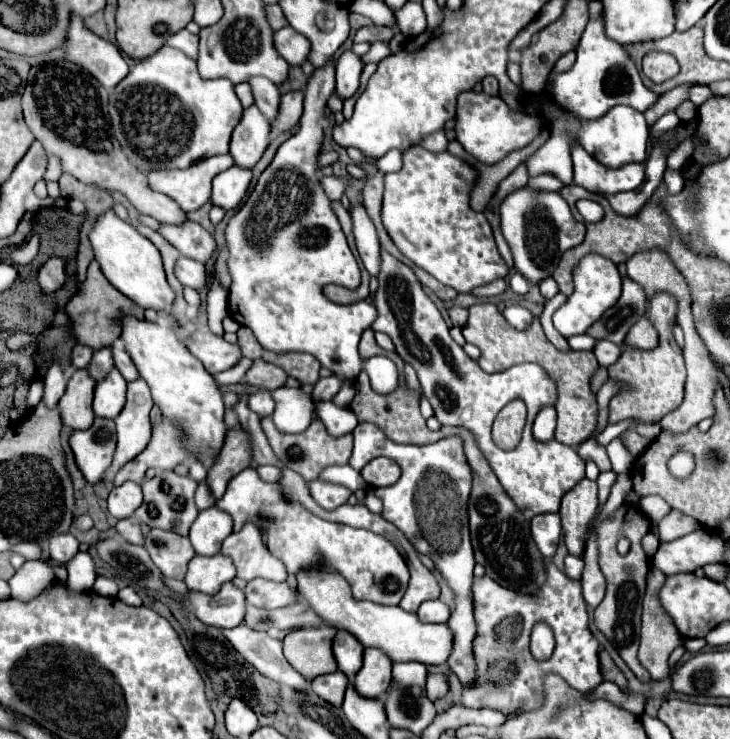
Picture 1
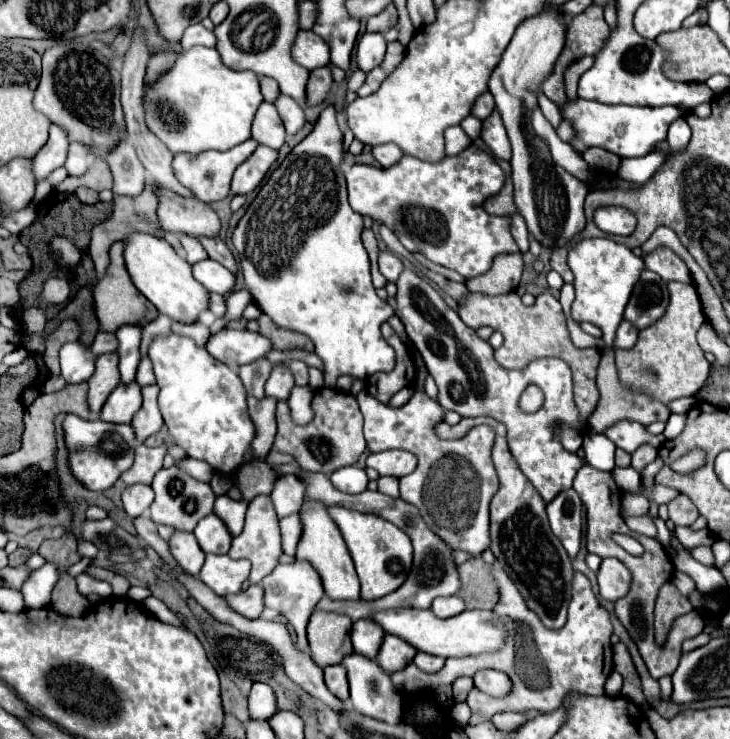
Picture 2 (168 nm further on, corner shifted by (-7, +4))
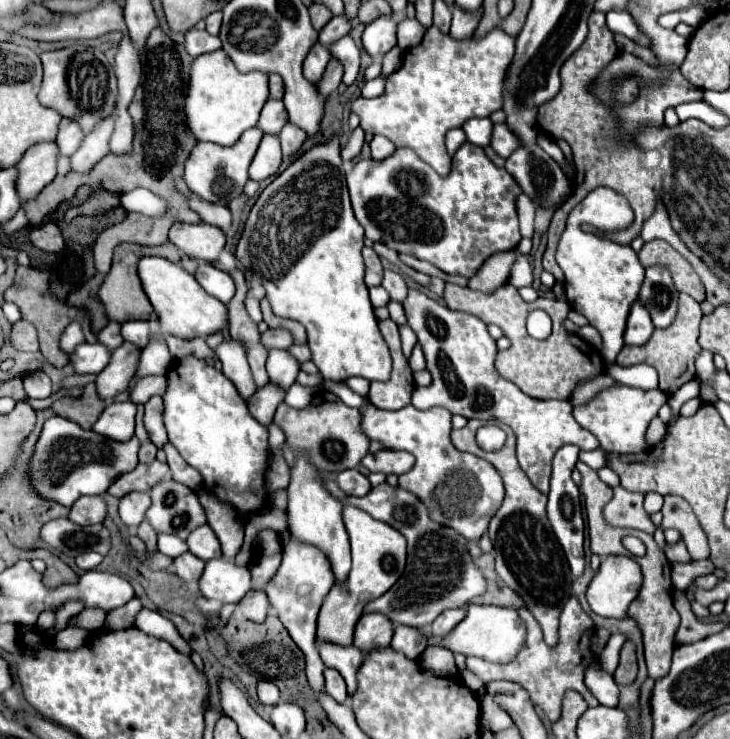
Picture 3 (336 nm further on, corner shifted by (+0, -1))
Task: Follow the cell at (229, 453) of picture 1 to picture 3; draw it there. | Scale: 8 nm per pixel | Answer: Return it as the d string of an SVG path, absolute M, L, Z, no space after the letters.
M266 383L264 387L260 387L250 399L248 399L248 409L252 413L252 417L256 417L256 421L260 421L262 425L268 425L274 419L276 407L284 401L286 391L282 387L278 387L276 383Z

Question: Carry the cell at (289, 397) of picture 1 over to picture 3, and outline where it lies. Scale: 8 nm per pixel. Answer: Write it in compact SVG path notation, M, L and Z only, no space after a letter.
M294 383L288 391L286 391L286 403L288 405L292 405L292 407L296 407L296 409L302 409L302 407L306 407L310 401L312 401L312 395L314 395L314 389L310 389L310 387L304 387L304 385L300 385L300 383Z

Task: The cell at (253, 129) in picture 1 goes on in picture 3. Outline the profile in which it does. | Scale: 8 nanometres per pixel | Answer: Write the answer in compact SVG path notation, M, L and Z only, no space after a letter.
M280 99L266 101L260 113L258 127L264 129L264 133L280 133L286 123L288 123L288 113L284 111L284 103Z

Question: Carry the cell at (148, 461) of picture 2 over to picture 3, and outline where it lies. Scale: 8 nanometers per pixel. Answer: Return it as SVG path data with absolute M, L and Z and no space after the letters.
M154 461L150 465L144 465L140 463L132 473L124 473L122 477L118 477L108 493L112 497L124 497L126 493L132 493L132 491L142 491L148 493L158 481L164 479L164 475L168 473L168 465L166 463L160 463L160 461Z

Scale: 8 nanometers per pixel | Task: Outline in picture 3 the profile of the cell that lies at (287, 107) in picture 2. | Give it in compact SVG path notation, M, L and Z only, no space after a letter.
M284 125L284 129L280 131L280 143L282 143L282 153L284 157L292 157L298 153L298 149L302 147L302 143L306 141L306 133L302 133L302 129L294 129L294 125Z

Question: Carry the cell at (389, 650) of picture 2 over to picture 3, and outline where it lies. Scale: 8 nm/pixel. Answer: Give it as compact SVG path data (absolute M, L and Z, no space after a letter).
M398 625L396 631L394 631L390 647L406 653L406 657L410 657L410 659L416 659L428 647L428 639L426 639L422 629L408 627L408 625Z

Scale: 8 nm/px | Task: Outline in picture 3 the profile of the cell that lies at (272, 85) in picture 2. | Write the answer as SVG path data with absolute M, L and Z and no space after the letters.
M278 73L270 75L270 97L272 99L282 99L284 97L284 81Z

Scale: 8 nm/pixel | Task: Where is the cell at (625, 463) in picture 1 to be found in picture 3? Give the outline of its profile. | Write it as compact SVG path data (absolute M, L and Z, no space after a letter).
M614 383L608 389L602 389L596 397L592 397L588 403L580 405L574 409L576 421L594 433L602 445L604 451L612 453L640 453L648 449L648 443L644 439L644 433L650 425L650 421L658 415L658 409L668 403L668 393L660 389L638 389L638 387L628 387L622 383Z

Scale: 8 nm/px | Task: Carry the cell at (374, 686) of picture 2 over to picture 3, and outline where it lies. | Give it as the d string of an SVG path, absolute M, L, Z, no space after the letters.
M320 641L318 649L320 649L324 665L334 667L346 679L348 693L352 695L356 691L356 671L362 665L364 653L360 649L356 649L354 645L342 647L342 645L336 645L330 641Z

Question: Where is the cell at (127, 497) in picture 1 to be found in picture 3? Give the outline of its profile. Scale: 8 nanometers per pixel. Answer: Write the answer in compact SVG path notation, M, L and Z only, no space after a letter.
M128 493L120 499L120 519L128 527L138 527L144 521L144 515L150 507L150 495L148 493Z

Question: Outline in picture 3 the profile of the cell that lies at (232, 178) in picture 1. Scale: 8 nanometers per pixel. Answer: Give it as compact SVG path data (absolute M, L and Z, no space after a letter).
M264 135L262 143L258 147L258 153L250 165L250 179L262 181L278 171L282 163L282 151L280 151L280 139L278 135Z

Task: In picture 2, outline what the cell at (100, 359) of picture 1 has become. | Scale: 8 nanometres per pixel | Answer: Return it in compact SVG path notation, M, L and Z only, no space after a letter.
M125 326L117 330L117 354L119 354L119 372L121 382L133 382L135 370L139 364L139 344L141 344L141 328Z

